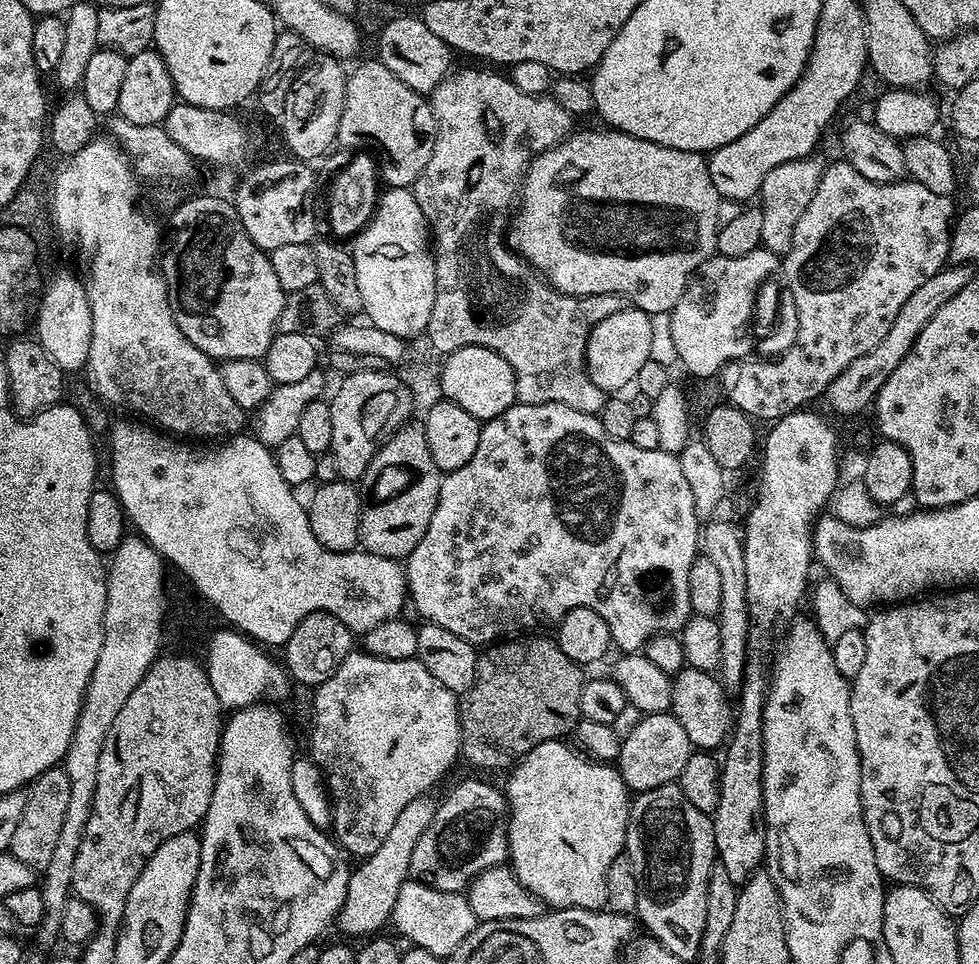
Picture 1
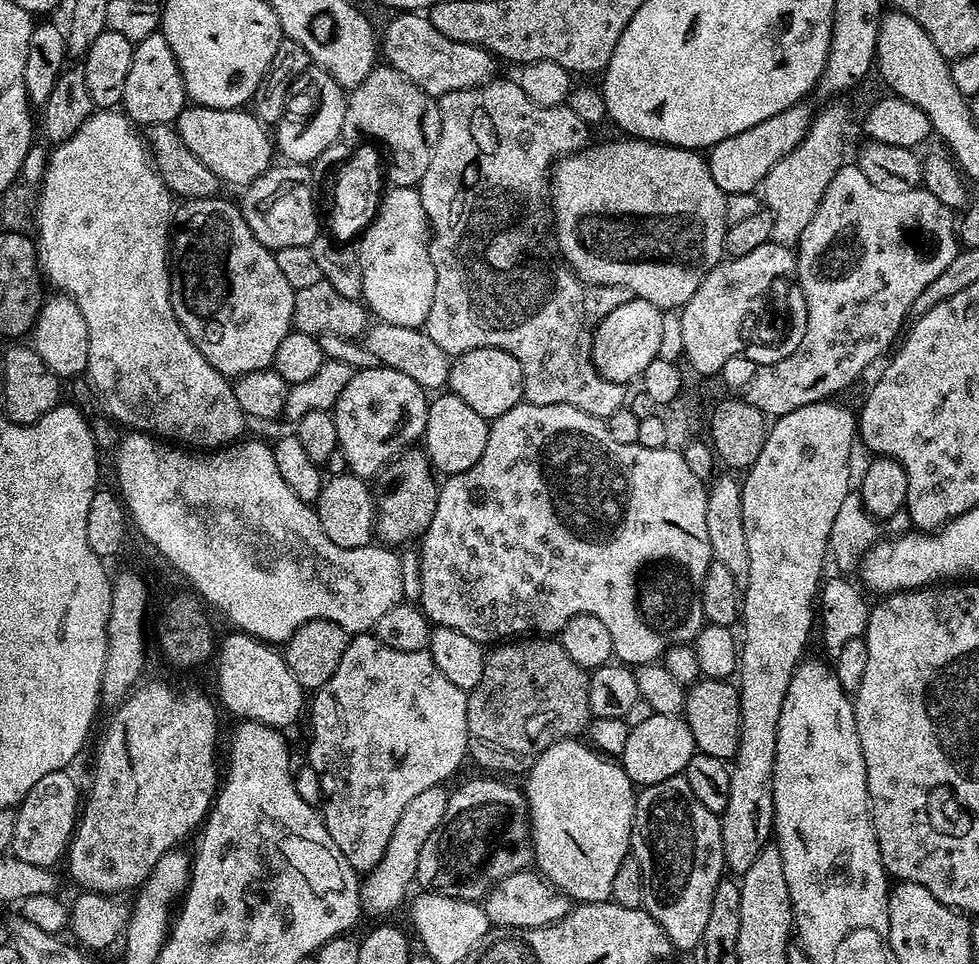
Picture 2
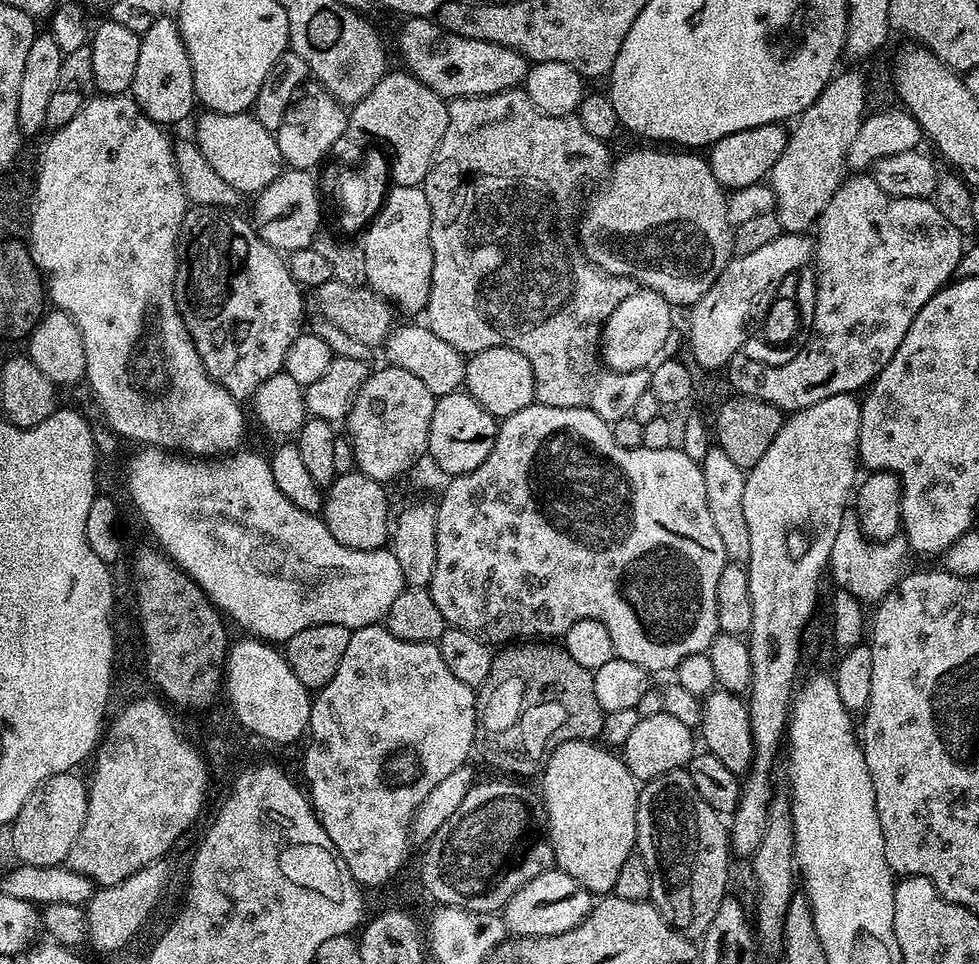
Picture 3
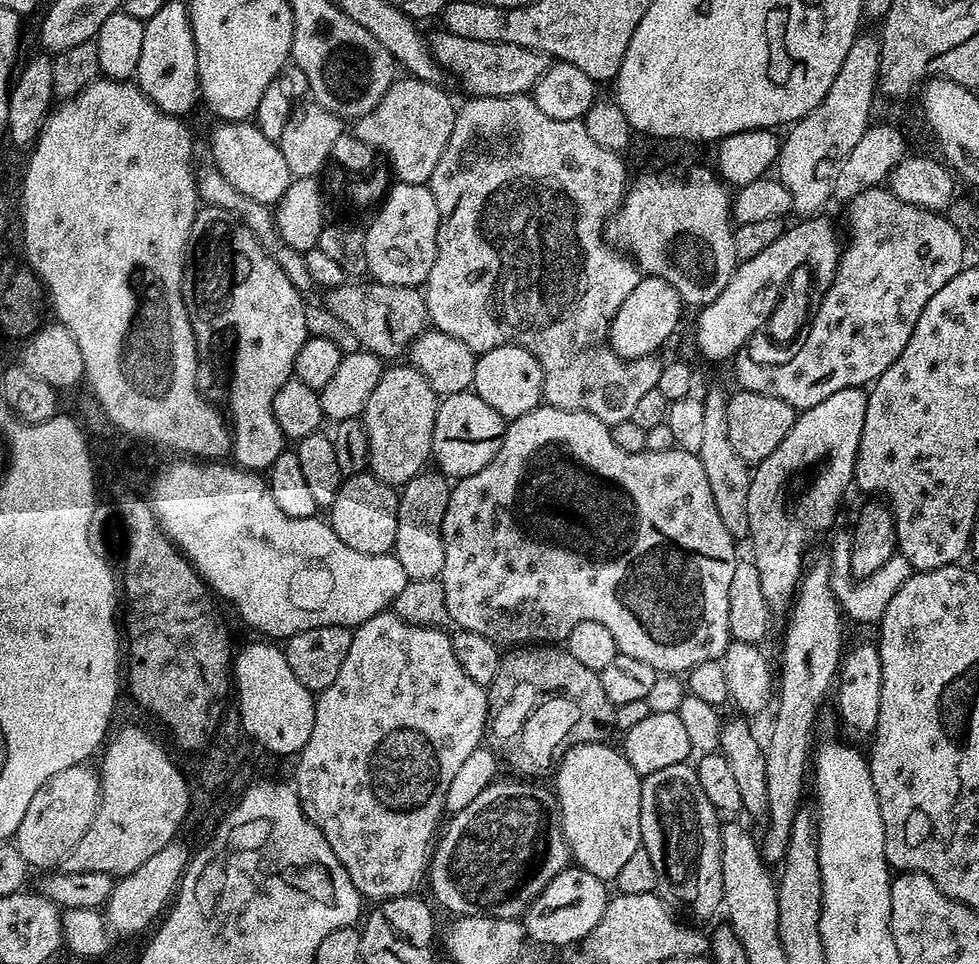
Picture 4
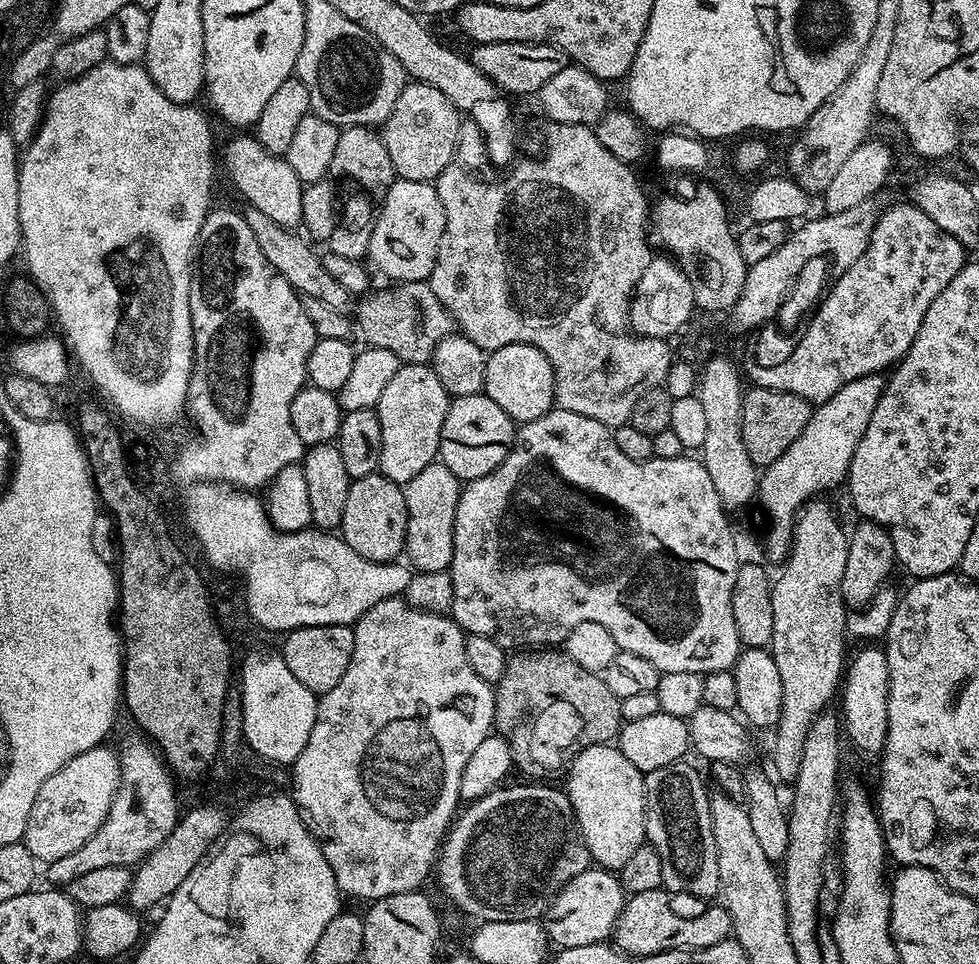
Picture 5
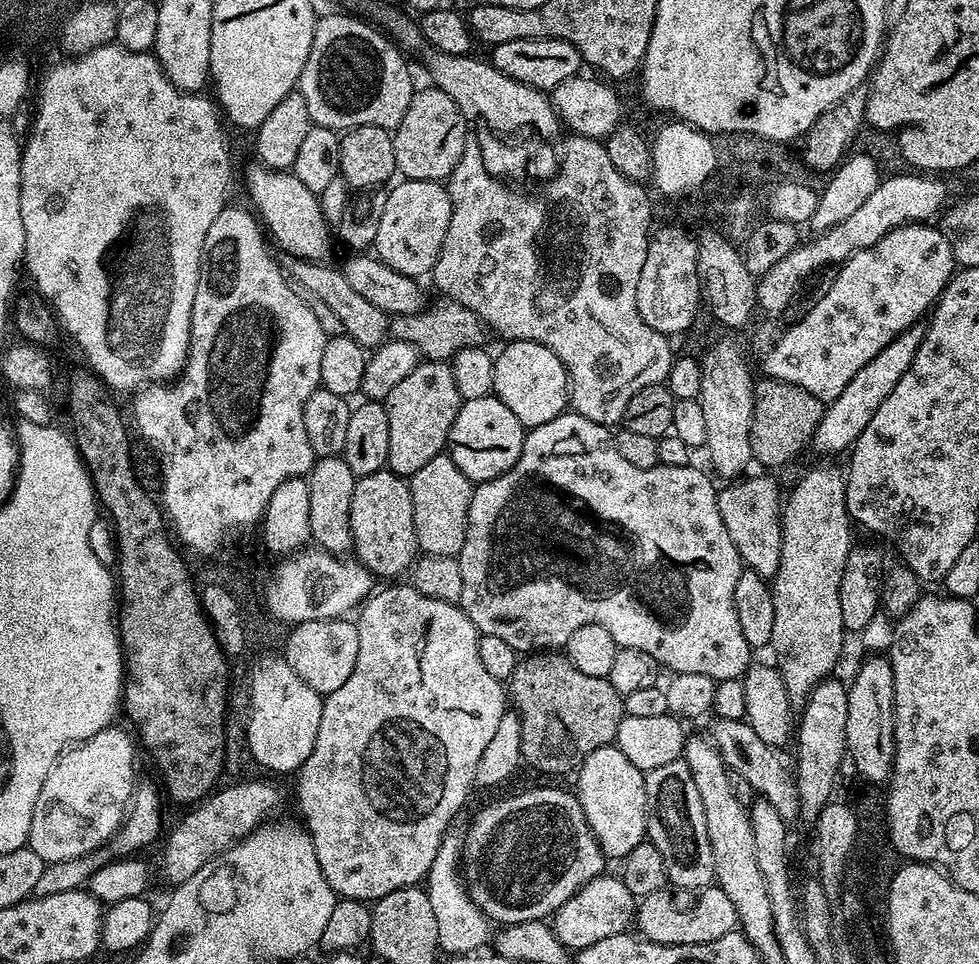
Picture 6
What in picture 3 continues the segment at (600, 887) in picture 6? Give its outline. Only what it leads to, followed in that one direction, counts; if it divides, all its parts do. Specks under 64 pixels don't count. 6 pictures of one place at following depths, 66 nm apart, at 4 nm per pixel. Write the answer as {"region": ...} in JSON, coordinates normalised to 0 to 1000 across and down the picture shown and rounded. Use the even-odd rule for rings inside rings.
{"region":[[[567,898],[560,899],[550,911],[541,911],[533,923],[521,932],[513,944],[515,959],[523,971],[565,971],[586,965],[605,946],[606,926]]]}

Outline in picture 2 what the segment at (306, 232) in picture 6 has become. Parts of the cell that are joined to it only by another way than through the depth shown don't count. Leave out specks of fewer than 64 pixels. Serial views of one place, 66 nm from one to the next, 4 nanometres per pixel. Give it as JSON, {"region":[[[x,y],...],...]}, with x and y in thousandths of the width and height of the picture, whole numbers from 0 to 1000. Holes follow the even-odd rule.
{"region":[[[189,110],[180,123],[180,138],[190,151],[230,192],[252,193],[273,174],[279,173],[280,145],[275,134],[256,115],[243,112],[206,112]]]}

